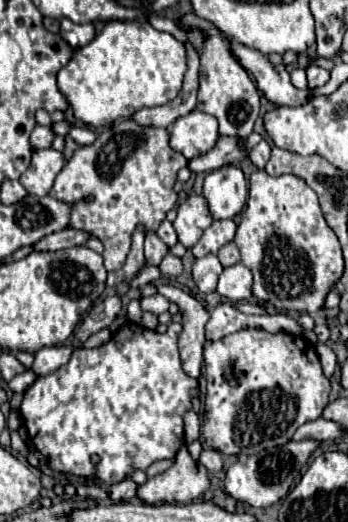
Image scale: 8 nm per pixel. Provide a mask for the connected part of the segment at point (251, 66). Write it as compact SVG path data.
M229 38L229 46L233 56L239 60L239 64L251 72L257 80L259 90L267 96L269 102L281 104L281 106L301 106L309 100L309 90L297 90L291 84L291 76L287 72L285 64L271 64L265 54L259 50L253 50L245 44L239 44L237 40Z

